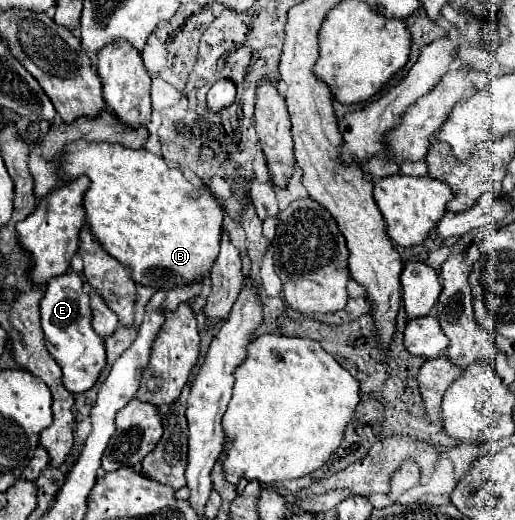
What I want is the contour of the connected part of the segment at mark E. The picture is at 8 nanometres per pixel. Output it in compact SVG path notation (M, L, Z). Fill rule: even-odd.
M67 271L47 281L45 295L41 299L41 327L45 331L47 349L63 369L63 385L71 393L83 393L95 385L99 373L107 363L103 337L109 337L117 329L117 315L107 307L103 297L99 297L99 293L95 293L93 289L89 291L91 297L89 303L83 285L85 281L79 273ZM91 317L93 317L93 329L97 333L91 329Z

